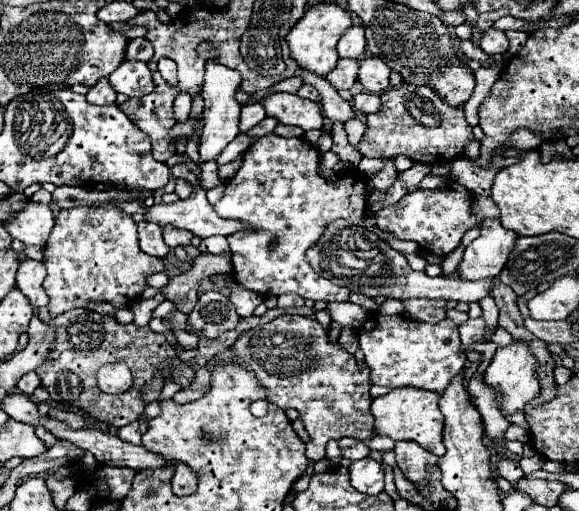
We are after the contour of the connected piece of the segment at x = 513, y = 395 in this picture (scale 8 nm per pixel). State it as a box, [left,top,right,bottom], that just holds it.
[484,341,540,413]

